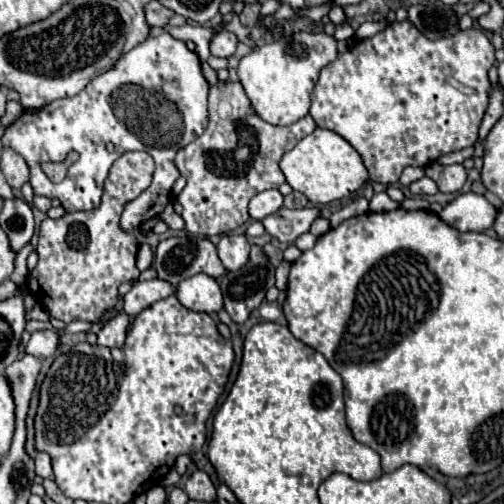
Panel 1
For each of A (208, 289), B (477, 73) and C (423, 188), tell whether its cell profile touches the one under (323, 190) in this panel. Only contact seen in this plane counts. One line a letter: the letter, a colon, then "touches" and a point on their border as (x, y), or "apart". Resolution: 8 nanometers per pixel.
A: apart
B: touches (351, 146)
C: apart

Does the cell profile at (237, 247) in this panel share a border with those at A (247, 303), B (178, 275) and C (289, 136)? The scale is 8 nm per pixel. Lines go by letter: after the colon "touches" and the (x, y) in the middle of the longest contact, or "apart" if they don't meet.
A: touches (244, 264)
B: touches (219, 257)
C: touches (226, 233)

